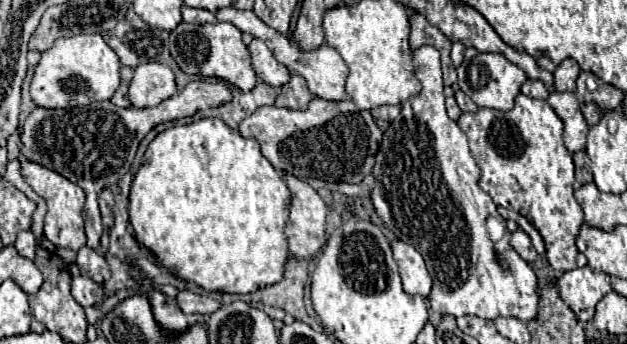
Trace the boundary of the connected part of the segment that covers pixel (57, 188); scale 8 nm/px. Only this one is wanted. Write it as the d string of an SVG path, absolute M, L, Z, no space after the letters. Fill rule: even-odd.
M21 160L21 176L47 202L47 214L43 220L43 232L47 240L51 240L59 248L71 248L75 252L81 246L85 246L85 230L83 230L83 218L81 218L81 210L85 206L85 192L77 184L63 178L61 174L47 170L35 162Z

